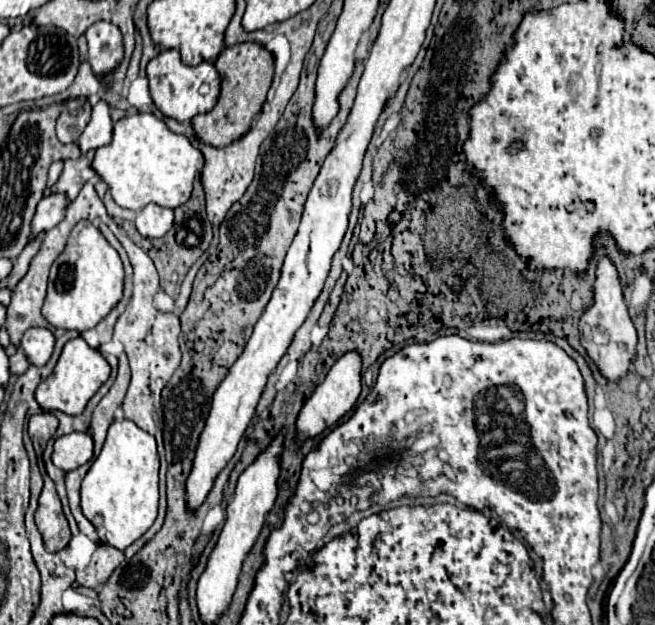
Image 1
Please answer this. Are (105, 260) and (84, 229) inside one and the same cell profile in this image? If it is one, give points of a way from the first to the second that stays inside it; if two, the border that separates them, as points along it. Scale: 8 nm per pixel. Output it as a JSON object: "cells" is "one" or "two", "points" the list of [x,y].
{"cells":"one","points":[[96,247]]}

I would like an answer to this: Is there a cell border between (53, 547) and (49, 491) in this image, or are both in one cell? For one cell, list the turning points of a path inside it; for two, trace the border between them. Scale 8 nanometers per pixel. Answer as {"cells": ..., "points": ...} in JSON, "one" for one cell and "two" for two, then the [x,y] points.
{"cells":"one","points":[[51,519]]}

